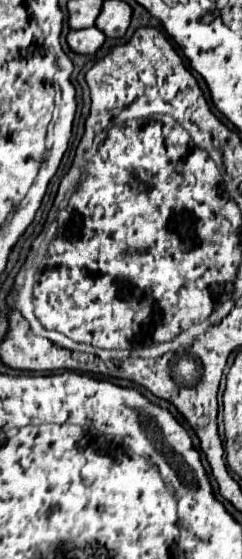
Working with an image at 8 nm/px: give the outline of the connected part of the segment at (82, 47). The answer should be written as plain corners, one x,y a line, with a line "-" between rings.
95,26
83,30
71,30
67,34
67,44
77,54
95,54
103,42
105,42
105,34

